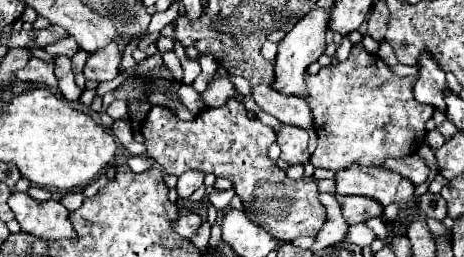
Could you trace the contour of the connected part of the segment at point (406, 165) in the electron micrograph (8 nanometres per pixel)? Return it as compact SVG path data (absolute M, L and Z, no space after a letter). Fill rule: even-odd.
M413 154L409 158L389 158L383 166L399 172L403 178L411 178L413 184L423 184L431 172L427 162L419 154Z

